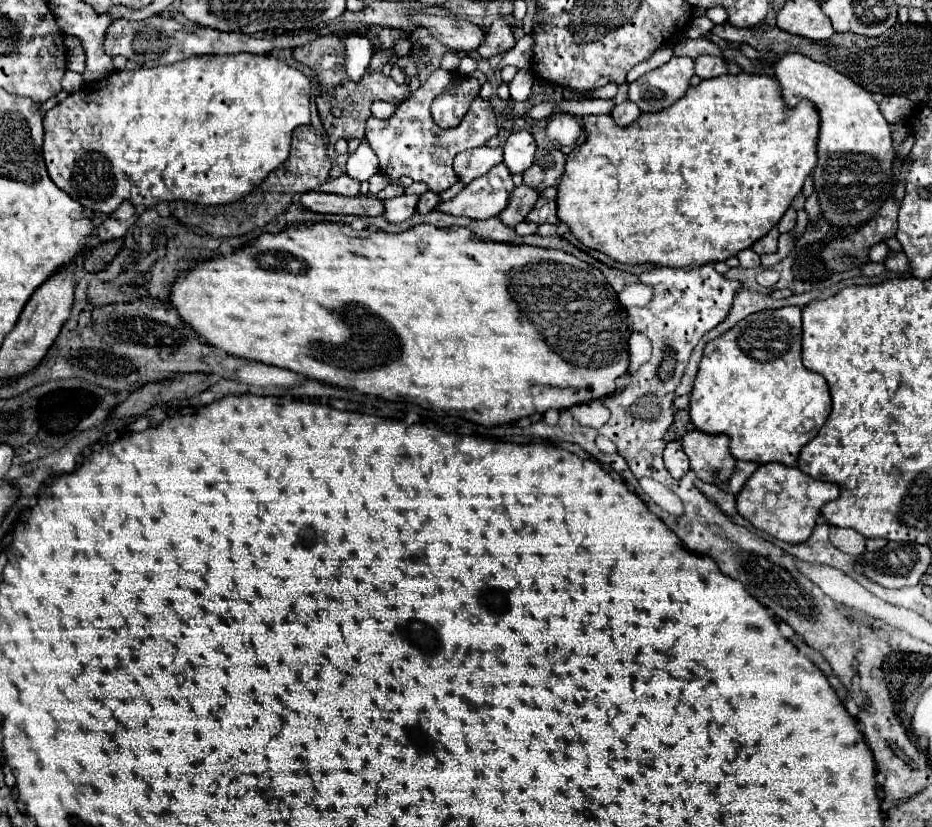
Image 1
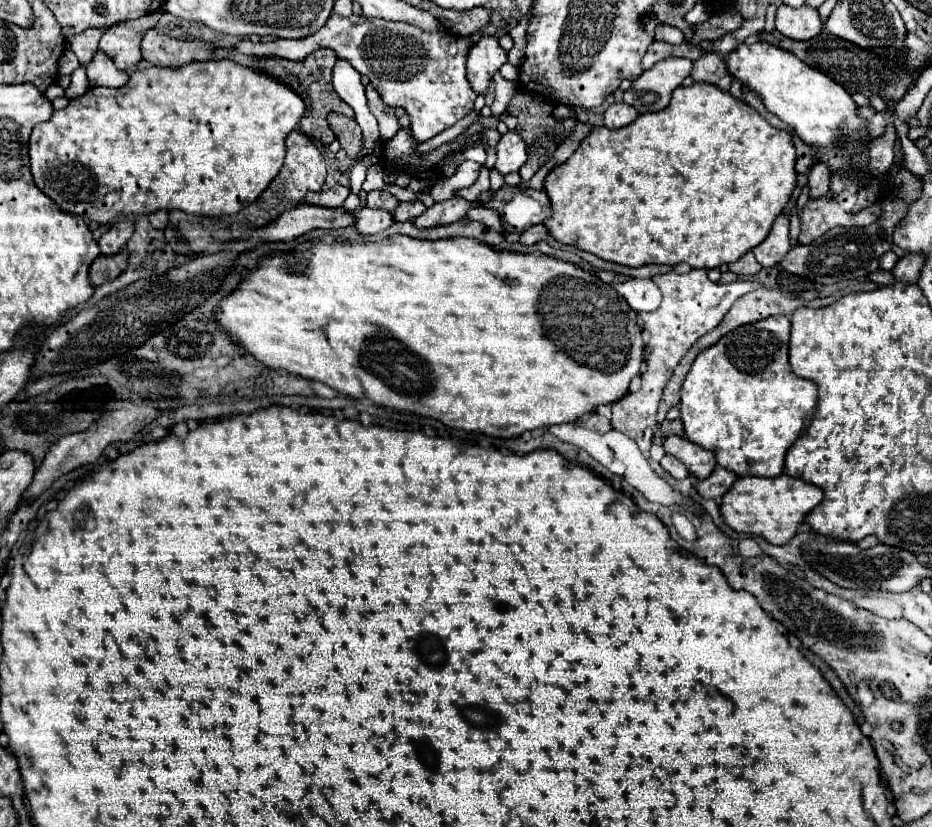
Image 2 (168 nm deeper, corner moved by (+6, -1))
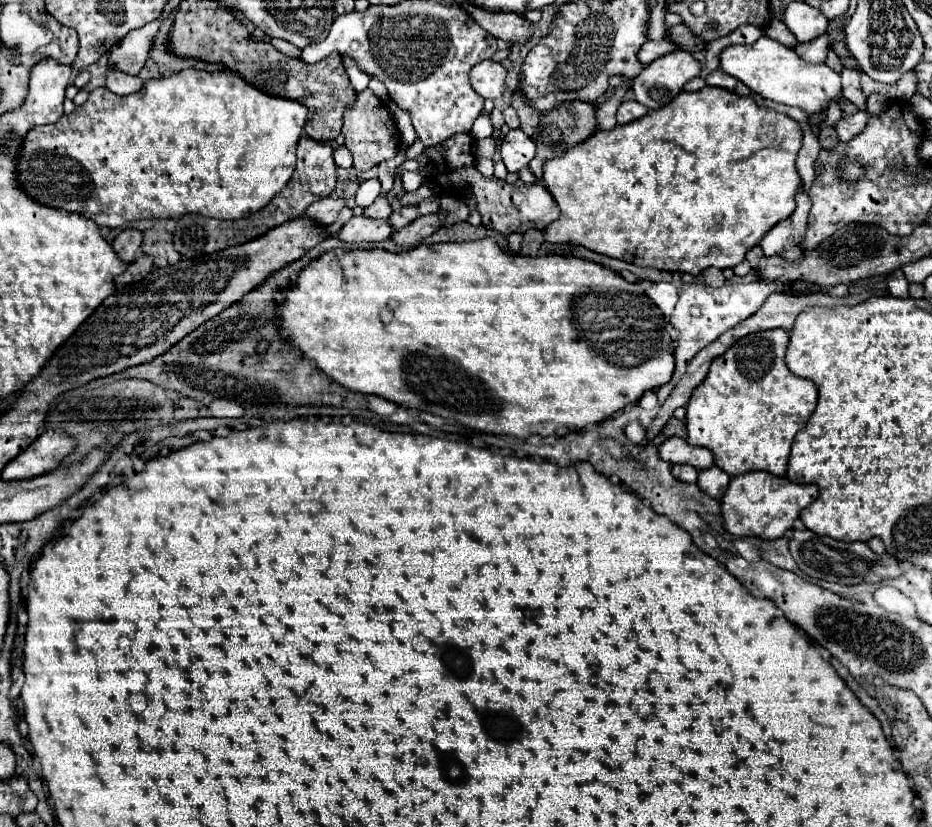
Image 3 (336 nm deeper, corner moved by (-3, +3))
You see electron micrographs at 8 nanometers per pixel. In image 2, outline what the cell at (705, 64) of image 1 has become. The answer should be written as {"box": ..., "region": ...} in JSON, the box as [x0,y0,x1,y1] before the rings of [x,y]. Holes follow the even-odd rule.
{"box":[692,53,732,91],"region":[[[706,53],[698,61],[694,61],[692,79],[696,83],[712,83],[724,91],[730,89],[732,77],[726,69],[726,63],[716,53]]]}

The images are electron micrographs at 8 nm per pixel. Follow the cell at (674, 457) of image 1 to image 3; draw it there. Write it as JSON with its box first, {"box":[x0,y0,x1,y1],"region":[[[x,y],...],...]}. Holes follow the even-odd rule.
{"box":[671,465,697,483],"region":[[[673,465],[671,473],[675,479],[679,479],[683,483],[695,483],[697,481],[697,471],[691,465]]]}

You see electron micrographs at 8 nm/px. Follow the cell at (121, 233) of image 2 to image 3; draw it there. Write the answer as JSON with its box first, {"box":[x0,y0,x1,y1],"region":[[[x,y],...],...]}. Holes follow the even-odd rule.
{"box":[113,229,143,263],"region":[[[125,229],[123,233],[119,233],[119,235],[115,237],[113,249],[115,249],[115,253],[117,253],[125,263],[131,263],[131,261],[135,261],[135,257],[139,255],[141,243],[143,243],[143,233],[141,233],[141,231]]]}

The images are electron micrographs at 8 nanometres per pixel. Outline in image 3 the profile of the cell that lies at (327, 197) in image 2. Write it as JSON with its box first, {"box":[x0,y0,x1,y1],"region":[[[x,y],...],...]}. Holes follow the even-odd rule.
{"box":[305,197,345,227],"region":[[[323,197],[321,201],[315,201],[313,205],[307,207],[305,217],[309,221],[313,221],[315,225],[319,225],[319,227],[327,227],[327,225],[331,225],[337,219],[337,215],[339,215],[339,211],[343,207],[345,207],[345,199]]]}

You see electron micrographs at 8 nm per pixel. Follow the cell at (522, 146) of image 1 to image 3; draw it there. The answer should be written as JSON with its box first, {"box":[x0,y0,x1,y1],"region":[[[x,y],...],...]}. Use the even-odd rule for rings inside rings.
{"box":[501,129,535,171],"region":[[[513,129],[501,143],[501,159],[507,171],[521,171],[535,157],[535,143],[521,129]]]}

